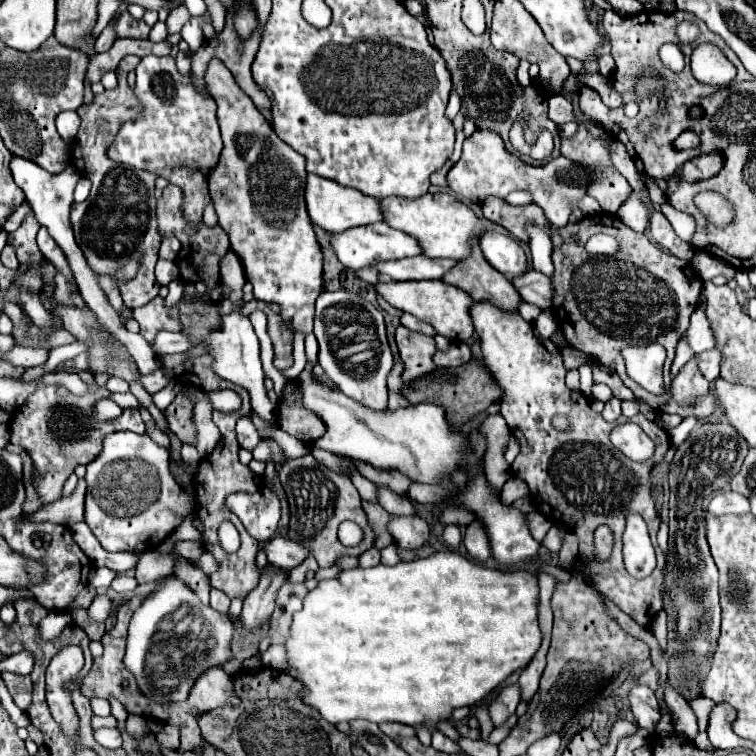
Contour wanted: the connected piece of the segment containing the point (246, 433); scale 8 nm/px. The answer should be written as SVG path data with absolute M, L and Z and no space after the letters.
M243 416L243 418L237 420L237 442L245 450L253 450L261 442L261 436L255 430L255 426L253 426L249 416Z

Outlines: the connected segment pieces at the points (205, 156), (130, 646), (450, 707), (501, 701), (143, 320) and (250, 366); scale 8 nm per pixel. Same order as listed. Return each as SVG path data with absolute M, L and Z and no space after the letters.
M145 56L145 58L141 58L141 62L137 66L135 96L141 104L139 116L133 120L133 124L123 124L119 128L119 134L113 140L113 144L109 146L107 154L115 162L153 172L153 174L165 178L169 184L179 186L183 190L183 208L181 208L183 218L189 226L197 226L197 224L201 224L205 206L211 202L211 196L207 190L207 172L211 170L213 162L217 162L221 148L223 148L217 118L215 118L217 106L209 94L201 94L193 86L191 72L187 76L183 76L177 70L175 58L171 58L171 56Z
M167 576L161 580L161 586L151 592L141 606L133 612L127 634L127 654L123 658L125 668L135 676L137 688L143 696L153 702L183 702L193 688L193 682L209 670L209 666L223 666L233 658L231 652L233 638L233 622L227 614L219 614L217 610L201 604L197 594L183 584L177 576Z
M435 552L427 558L417 558L413 562L399 562L395 566L373 566L373 568L353 568L339 574L335 580L321 580L315 590L311 590L303 602L303 610L293 616L291 636L287 640L287 656L293 668L299 670L301 682L305 684L303 702L317 708L321 716L331 722L351 722L355 718L363 718L369 722L401 722L407 726L419 726L425 720L439 722L451 720L451 712L461 706L475 706L481 702L493 688L499 688L513 672L525 668L533 656L537 654L543 634L539 630L539 582L537 576L525 570L501 572L485 568L473 560L457 552Z
M517 683L501 689L497 699L489 707L489 714L495 727L502 726L507 718L515 713L520 702L520 693Z
M155 298L153 302L147 302L141 308L133 309L133 318L141 326L141 336L147 342L153 342L153 336L159 330L169 330L169 332L181 332L181 322L179 322L179 312L175 308L165 308L161 298Z
M239 308L233 310L231 314L223 316L221 318L221 326L219 330L211 332L201 344L207 346L207 354L213 356L213 372L233 384L239 384L243 388L249 390L251 394L251 406L253 406L253 412L263 418L265 422L269 424L275 424L277 422L277 416L275 416L275 410L277 406L267 398L267 392L265 392L265 386L263 386L263 380L265 380L265 374L263 374L263 368L261 368L261 358L259 358L259 340L253 332L253 326L249 322L249 318L241 316Z

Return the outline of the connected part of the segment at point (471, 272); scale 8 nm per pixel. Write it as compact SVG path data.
M473 242L471 256L459 260L457 266L443 276L443 282L465 290L475 302L491 302L509 314L517 312L523 302L513 282L485 260L477 242Z

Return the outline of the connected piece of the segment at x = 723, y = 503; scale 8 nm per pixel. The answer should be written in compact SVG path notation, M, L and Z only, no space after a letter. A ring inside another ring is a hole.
M727 490L727 492L717 494L709 502L707 512L713 514L713 516L723 516L723 514L749 514L751 508L749 508L749 500L745 496Z

